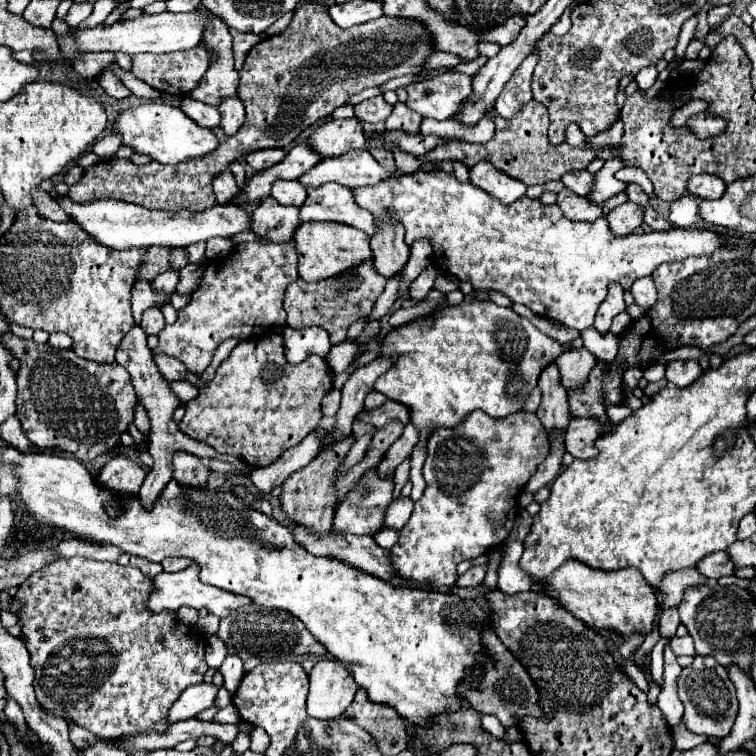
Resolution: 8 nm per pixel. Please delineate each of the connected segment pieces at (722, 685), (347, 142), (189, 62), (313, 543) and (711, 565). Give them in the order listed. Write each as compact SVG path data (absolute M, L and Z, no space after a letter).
M696 656L690 670L684 672L684 722L696 734L726 736L736 718L736 690L726 668L716 664L712 656Z
M354 118L330 120L330 122L318 126L310 134L308 144L318 156L332 158L332 156L342 156L348 150L364 148L366 136L364 136L362 124L356 122Z
M196 46L192 50L184 52L172 52L172 54L140 54L132 56L132 74L140 80L144 80L148 86L160 90L160 92L170 92L170 94L190 94L202 80L204 72L208 70L210 64L210 52L204 46Z
M300 524L294 526L292 530L292 536L294 540L304 546L308 552L312 552L314 556L332 556L332 558L340 558L342 562L348 562L350 566L356 566L380 580L386 580L390 582L392 586L402 586L402 584L412 584L412 582L404 582L402 578L394 576L392 572L392 564L390 564L390 552L380 548L372 536L354 536L354 534L334 534L334 530L330 530L328 534L324 536L316 536L310 528L304 528Z
M716 552L712 556L706 556L704 560L700 560L696 564L696 570L706 576L706 578L722 578L722 576L730 576L734 574L736 568L732 568L732 560L728 560L728 554L724 552Z

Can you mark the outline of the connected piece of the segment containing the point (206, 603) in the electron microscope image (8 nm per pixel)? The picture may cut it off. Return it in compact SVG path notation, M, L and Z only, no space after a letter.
M192 564L190 568L182 570L182 572L174 572L174 574L168 574L168 572L162 572L160 576L154 578L154 586L156 586L156 592L152 592L152 596L148 598L148 608L152 612L160 612L160 610L178 610L180 606L192 606L196 610L200 608L208 608L212 614L224 618L228 616L230 612L234 612L236 608L248 604L250 600L244 598L244 596L238 596L238 594L232 594L232 592L224 592L222 588L216 588L216 586L208 586L204 582L200 582L200 566L198 564Z

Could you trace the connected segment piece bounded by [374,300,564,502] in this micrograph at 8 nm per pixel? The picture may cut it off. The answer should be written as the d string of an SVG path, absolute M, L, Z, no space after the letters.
M464 300L464 302L462 302L460 306L456 306L456 308L444 306L444 308L440 308L440 310L438 310L434 316L430 316L430 318L416 320L416 322L412 322L412 324L394 328L394 330L386 336L386 342L382 344L382 352L380 352L382 358L390 358L390 360L392 360L392 368L390 368L384 376L380 376L380 378L376 380L376 386L374 386L374 388L376 388L378 392L382 392L384 396L388 396L390 400L404 404L404 406L410 410L410 422L412 422L412 424L416 426L416 430L420 432L420 440L418 440L418 444L416 444L416 448L414 448L414 452L412 452L412 456L410 456L410 482L412 482L412 486L414 486L414 488L412 488L412 494L410 494L410 500L416 502L416 500L420 500L420 496L424 494L426 482L424 482L424 478L422 478L422 464L424 464L424 460L426 460L426 442L428 442L428 436L432 434L434 428L454 428L454 426L462 424L464 418L466 418L470 412L474 412L474 410L484 410L484 412L486 412L488 416L492 416L492 418L506 418L506 416L510 416L510 414L520 412L522 406L524 406L524 402L526 402L526 398L528 398L530 392L536 388L542 370L544 370L548 364L552 364L562 352L564 352L564 346L562 346L560 342L556 342L556 340L552 340L550 336L546 336L544 332L540 332L532 322L528 322L528 320L522 318L522 316L518 316L512 308L500 308L500 306L496 306L494 302L478 302L478 300L466 302L466 300Z

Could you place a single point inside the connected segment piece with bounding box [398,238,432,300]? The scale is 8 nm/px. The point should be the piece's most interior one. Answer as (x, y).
(420, 251)

